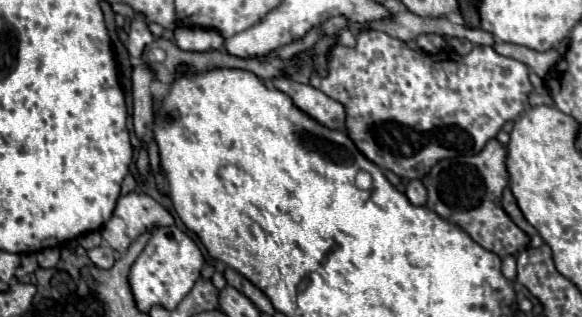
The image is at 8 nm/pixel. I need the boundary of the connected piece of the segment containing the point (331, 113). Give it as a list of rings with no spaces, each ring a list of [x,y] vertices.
[[[274,78],[272,80],[274,88],[280,92],[288,94],[292,102],[310,118],[314,118],[318,124],[330,128],[330,130],[344,130],[344,106],[330,96],[326,96],[322,90],[310,86],[310,84],[300,84],[290,78]]]

